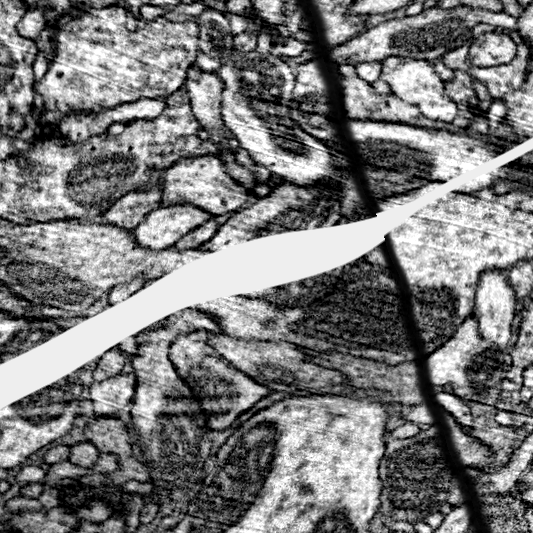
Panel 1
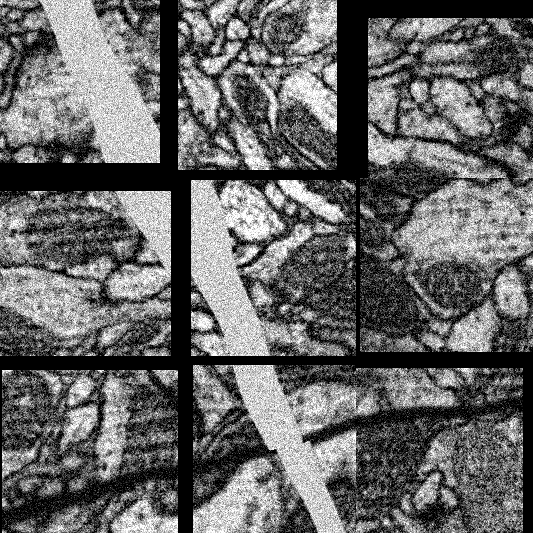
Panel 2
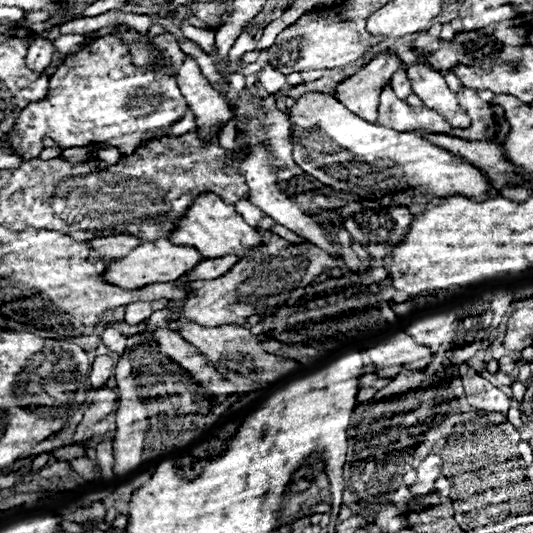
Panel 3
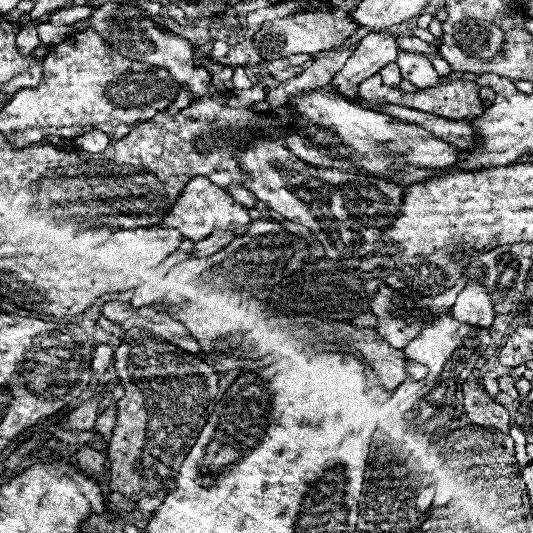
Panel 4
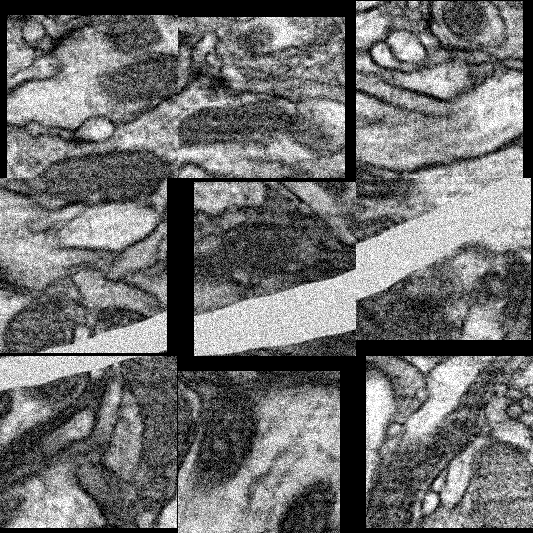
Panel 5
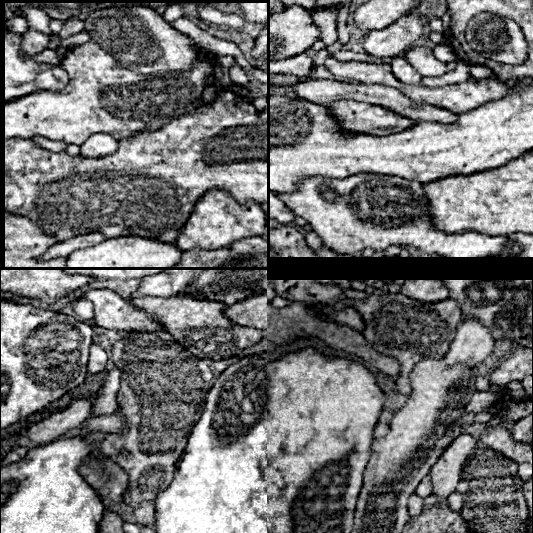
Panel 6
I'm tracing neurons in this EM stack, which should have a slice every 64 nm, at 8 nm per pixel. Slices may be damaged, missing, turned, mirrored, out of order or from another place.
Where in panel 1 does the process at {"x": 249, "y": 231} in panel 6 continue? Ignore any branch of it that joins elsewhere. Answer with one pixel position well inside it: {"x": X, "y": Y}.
{"x": 200, "y": 180}

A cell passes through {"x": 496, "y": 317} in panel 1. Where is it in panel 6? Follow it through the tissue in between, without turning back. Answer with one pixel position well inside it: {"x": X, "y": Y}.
{"x": 474, "y": 343}

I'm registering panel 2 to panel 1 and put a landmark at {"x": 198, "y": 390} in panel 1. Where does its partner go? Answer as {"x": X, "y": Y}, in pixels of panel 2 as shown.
{"x": 173, "y": 406}

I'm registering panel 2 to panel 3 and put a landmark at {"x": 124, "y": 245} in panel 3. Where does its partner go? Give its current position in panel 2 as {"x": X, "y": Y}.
{"x": 94, "y": 271}

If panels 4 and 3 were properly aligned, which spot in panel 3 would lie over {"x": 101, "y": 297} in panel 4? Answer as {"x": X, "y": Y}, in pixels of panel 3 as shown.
{"x": 98, "y": 307}

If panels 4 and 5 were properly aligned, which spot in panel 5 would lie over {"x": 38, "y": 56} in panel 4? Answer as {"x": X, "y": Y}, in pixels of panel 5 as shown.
{"x": 45, "y": 50}

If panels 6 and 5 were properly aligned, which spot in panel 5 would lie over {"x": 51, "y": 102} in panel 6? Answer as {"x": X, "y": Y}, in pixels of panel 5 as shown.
{"x": 46, "y": 89}

